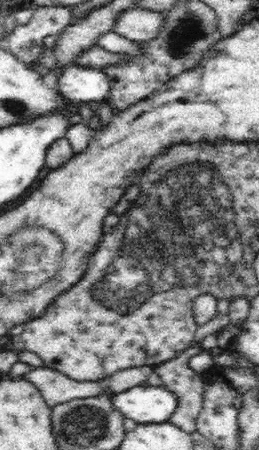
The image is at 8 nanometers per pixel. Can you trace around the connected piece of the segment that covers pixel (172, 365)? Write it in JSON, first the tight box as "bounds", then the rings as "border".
{"bounds":[155,345,204,433],"border":[[[198,345],[184,350],[177,358],[159,364],[155,368],[157,375],[164,384],[177,394],[179,407],[169,420],[185,433],[196,431],[196,417],[202,408],[204,383],[203,376],[199,376],[188,368],[188,359],[200,353]]]}

